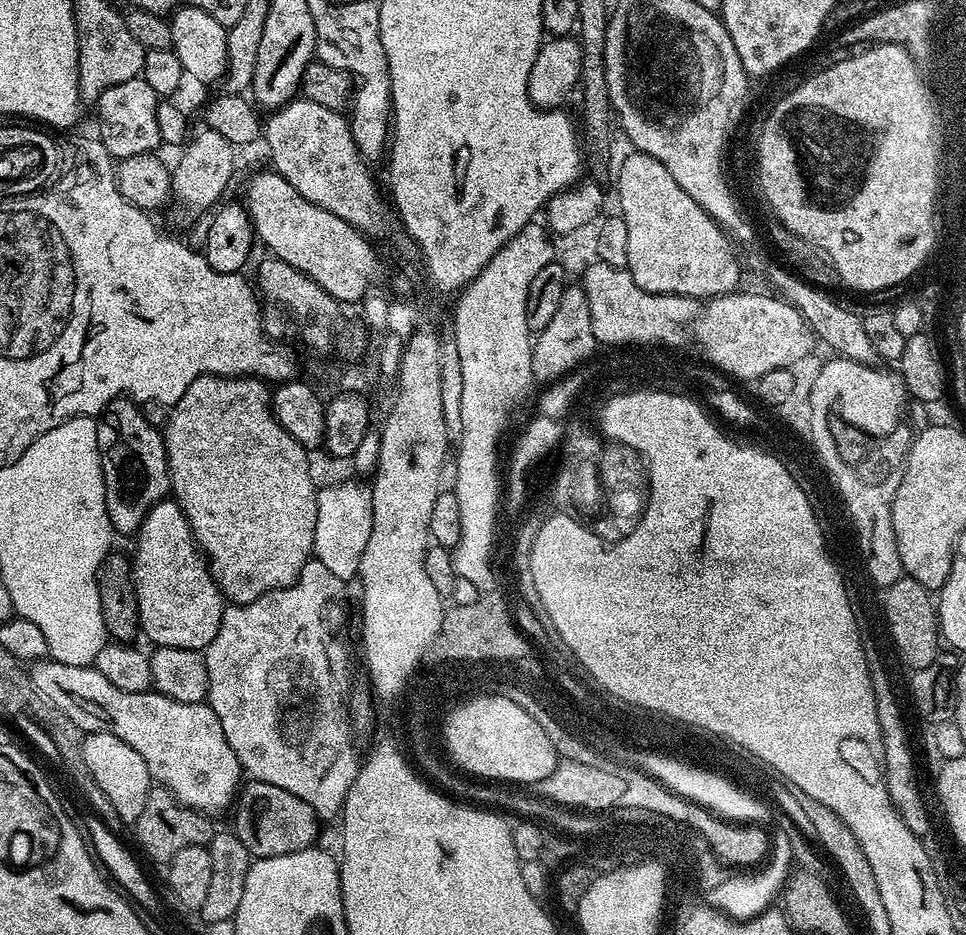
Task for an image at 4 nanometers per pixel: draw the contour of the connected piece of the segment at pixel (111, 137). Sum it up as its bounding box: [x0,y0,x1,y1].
[98,78,162,161]

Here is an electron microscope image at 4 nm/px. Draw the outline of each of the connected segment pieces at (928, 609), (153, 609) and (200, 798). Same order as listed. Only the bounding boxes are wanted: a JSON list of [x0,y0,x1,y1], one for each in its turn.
[[882,574,942,670],[130,499,226,650],[30,658,242,814]]

